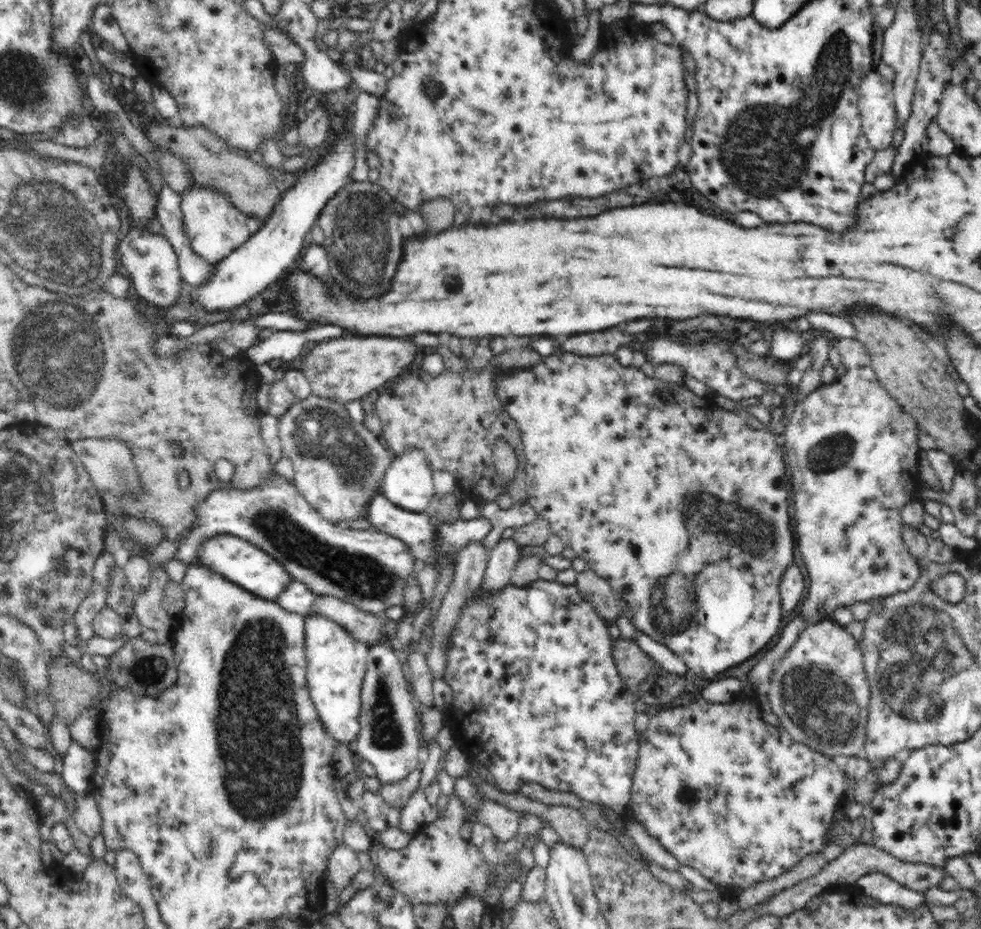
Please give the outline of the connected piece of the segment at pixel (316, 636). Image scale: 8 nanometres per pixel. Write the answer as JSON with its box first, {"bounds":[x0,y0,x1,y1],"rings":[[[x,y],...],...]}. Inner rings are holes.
{"bounds":[305,615,369,743],"rings":[[[322,615],[305,616],[306,682],[317,716],[338,743],[357,739],[361,688],[367,669],[369,645],[355,639],[346,627]]]}

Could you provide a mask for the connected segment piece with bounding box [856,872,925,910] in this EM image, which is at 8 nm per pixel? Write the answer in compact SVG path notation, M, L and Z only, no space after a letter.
M880 872L863 874L856 884L868 896L884 904L899 904L912 910L925 902L924 893L914 891Z

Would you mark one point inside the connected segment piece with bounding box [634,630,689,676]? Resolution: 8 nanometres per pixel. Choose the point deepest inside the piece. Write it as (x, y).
(666, 659)

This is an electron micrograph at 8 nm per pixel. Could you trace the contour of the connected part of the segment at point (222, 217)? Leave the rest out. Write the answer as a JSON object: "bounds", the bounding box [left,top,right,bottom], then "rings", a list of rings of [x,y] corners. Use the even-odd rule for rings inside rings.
{"bounds":[181,185,252,264],"rings":[[[194,185],[181,194],[181,211],[190,248],[209,264],[220,263],[252,235],[247,225],[248,216],[234,206],[226,193],[216,189]]]}

